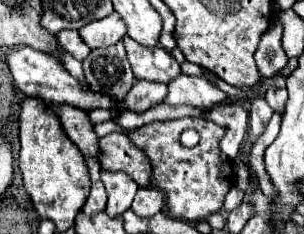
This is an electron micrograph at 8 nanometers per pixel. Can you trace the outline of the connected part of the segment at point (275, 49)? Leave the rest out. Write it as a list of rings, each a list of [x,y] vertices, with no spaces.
[[[275,17],[265,35],[261,37],[261,43],[255,53],[255,61],[263,77],[273,77],[287,65],[287,55],[281,47],[281,35],[283,35],[281,21]]]

